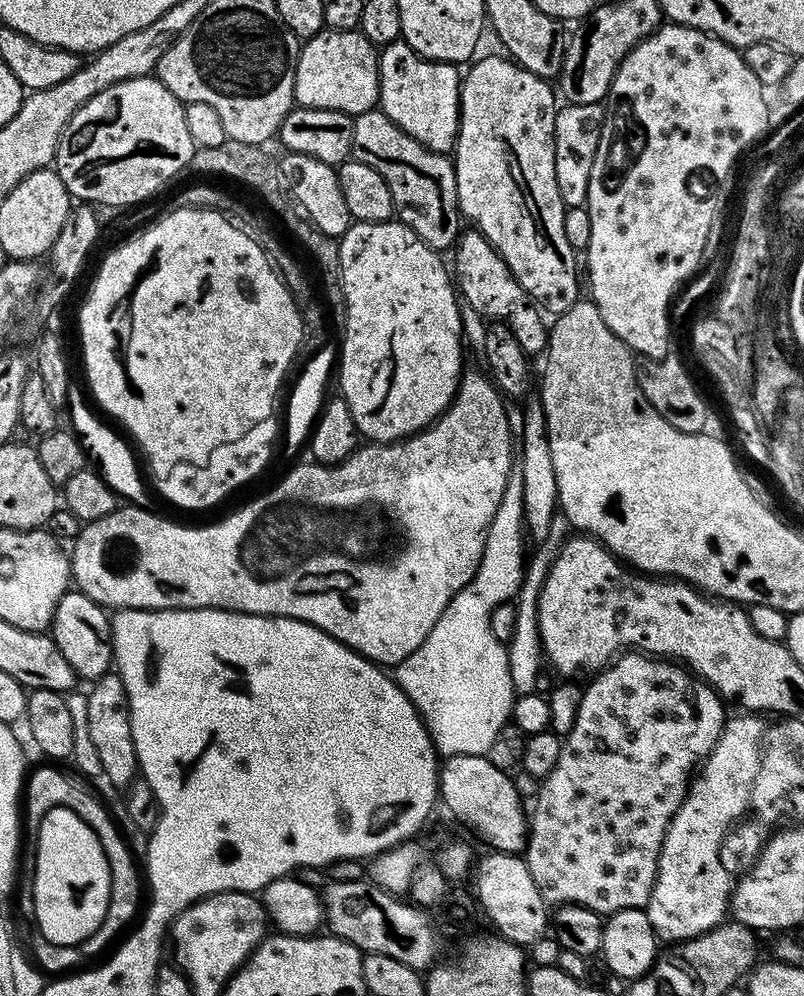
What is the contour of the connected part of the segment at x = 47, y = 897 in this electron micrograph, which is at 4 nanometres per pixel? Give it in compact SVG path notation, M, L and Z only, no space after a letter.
M52 808L42 818L32 878L30 891L39 935L54 944L83 945L106 918L110 866L102 842L98 842L94 830L74 810Z

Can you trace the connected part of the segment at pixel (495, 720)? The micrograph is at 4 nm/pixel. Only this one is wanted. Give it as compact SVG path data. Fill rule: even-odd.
M513 474L508 479L506 490L502 494L502 502L498 502L498 514L494 514L494 522L486 534L486 546L482 550L482 562L474 574L474 578L442 610L442 618L434 622L434 630L426 634L426 642L414 650L400 664L395 665L394 679L399 688L410 698L410 702L420 714L428 732L432 735L432 745L441 757L454 755L483 756L487 748L500 736L504 723L509 723L514 693L510 682L510 666L508 665L508 649L498 642L490 630L490 614L498 606L509 603L519 593L520 583L524 580L526 552L524 556L524 507L522 506L522 478Z

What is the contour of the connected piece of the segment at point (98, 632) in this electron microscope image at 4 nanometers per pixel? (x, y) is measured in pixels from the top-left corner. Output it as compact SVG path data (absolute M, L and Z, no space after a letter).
M79 590L65 592L64 597L58 602L58 606L54 610L50 635L52 641L58 646L58 650L62 650L62 658L66 658L66 662L70 662L70 666L81 681L95 682L98 677L105 676L113 667L114 641L112 638L112 621L109 613L100 604L95 604L83 592Z

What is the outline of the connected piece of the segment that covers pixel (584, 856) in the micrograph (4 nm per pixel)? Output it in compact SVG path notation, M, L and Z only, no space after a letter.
M629 650L616 657L606 668L600 669L583 689L581 704L574 718L573 728L563 737L558 754L558 766L550 775L543 777L540 793L536 796L536 805L530 808L530 831L527 833L526 859L534 882L540 887L545 904L577 904L601 914L611 914L627 908L647 909L648 899L656 881L658 858L666 830L676 811L682 806L684 795L688 792L690 777L697 771L698 765L712 751L718 738L724 733L726 715L725 701L712 689L711 684L692 675L683 664L650 656L635 650Z

